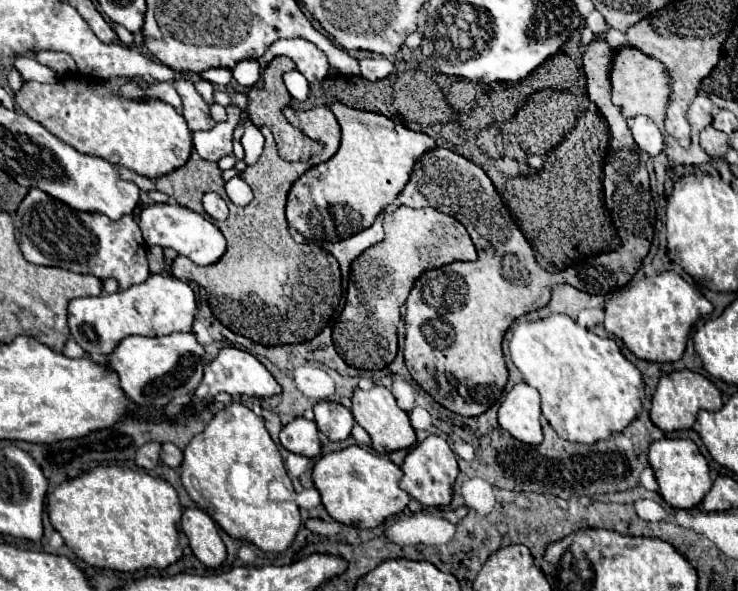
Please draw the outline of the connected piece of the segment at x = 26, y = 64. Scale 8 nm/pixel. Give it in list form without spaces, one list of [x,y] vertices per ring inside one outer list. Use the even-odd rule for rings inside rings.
[[[18,56],[18,58],[14,60],[14,68],[20,72],[22,82],[40,80],[40,76],[46,76],[46,78],[44,78],[46,82],[54,82],[58,76],[52,68],[48,68],[48,66],[40,64],[40,62],[36,62],[34,56]],[[47,76],[49,76],[48,79]],[[50,76],[52,76],[52,78],[50,78]]]

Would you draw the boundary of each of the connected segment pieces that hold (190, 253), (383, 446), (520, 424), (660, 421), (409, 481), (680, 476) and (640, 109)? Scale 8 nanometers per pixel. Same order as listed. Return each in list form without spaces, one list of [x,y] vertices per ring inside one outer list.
[[[146,204],[140,210],[140,220],[138,226],[142,230],[142,236],[146,240],[146,244],[156,244],[156,246],[168,246],[174,248],[178,254],[188,256],[192,262],[200,264],[200,266],[208,266],[214,264],[224,252],[226,252],[226,238],[222,234],[222,230],[208,220],[206,216],[198,214],[192,208],[180,206],[180,204]]]
[[[374,386],[370,390],[360,390],[358,388],[354,392],[354,396],[352,396],[352,414],[354,414],[354,420],[370,434],[372,448],[378,454],[380,454],[380,450],[394,452],[394,450],[410,448],[416,442],[416,432],[414,432],[412,424],[410,424],[408,414],[398,408],[396,398],[384,386]]]
[[[526,382],[516,384],[502,400],[498,410],[500,426],[524,444],[542,442],[540,416],[540,394]]]
[[[680,370],[680,372],[670,372],[664,374],[658,382],[658,388],[652,396],[652,410],[650,410],[650,420],[654,422],[656,428],[662,432],[674,432],[674,430],[690,430],[696,422],[696,414],[700,410],[720,410],[722,406],[722,394],[720,390],[702,374],[690,372],[690,370]]]
[[[428,436],[422,444],[414,446],[404,464],[402,464],[402,480],[400,488],[406,490],[412,498],[416,498],[424,506],[448,506],[454,496],[454,482],[460,474],[456,454],[450,450],[448,442],[440,436]]]
[[[662,438],[662,440],[658,440],[650,446],[648,460],[650,460],[650,466],[656,474],[656,480],[658,480],[658,486],[660,486],[660,490],[658,490],[660,496],[664,498],[666,504],[670,504],[676,510],[696,508],[712,486],[708,462],[692,440]]]
[[[622,48],[614,56],[610,80],[612,80],[612,102],[616,106],[622,106],[626,118],[636,114],[646,114],[664,132],[666,98],[670,94],[670,88],[668,88],[668,78],[664,74],[664,66],[658,60],[642,54],[636,48]]]

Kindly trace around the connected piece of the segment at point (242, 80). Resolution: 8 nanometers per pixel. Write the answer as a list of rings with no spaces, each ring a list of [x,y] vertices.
[[[244,60],[232,68],[232,76],[240,86],[250,88],[260,80],[260,66],[256,60]]]

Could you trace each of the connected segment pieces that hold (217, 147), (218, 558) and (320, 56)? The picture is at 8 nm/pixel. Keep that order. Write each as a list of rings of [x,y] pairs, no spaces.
[[[230,108],[230,116],[226,122],[218,122],[212,130],[194,132],[194,146],[204,160],[220,160],[222,156],[232,154],[232,134],[240,122],[240,110]]]
[[[186,508],[182,514],[182,530],[190,540],[194,556],[208,568],[218,568],[226,560],[226,546],[218,534],[214,520],[200,508]]]
[[[294,38],[294,40],[278,40],[268,48],[268,54],[264,54],[264,58],[258,58],[260,66],[266,68],[268,62],[274,56],[288,56],[294,60],[296,68],[300,74],[306,76],[308,82],[318,82],[324,80],[330,72],[330,64],[328,58],[324,58],[324,52],[302,38]]]

